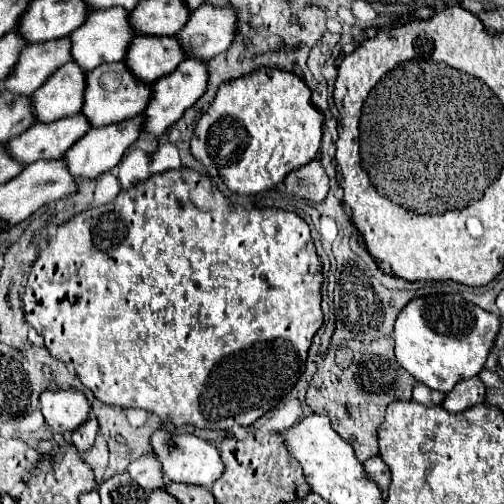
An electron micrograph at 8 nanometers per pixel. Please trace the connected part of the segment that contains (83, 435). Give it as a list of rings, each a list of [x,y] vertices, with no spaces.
[[[94,417],[88,419],[88,423],[82,423],[80,429],[76,429],[76,431],[72,433],[72,443],[74,443],[74,447],[76,447],[80,453],[88,451],[88,449],[94,445],[96,431],[98,431],[98,421],[96,421]]]

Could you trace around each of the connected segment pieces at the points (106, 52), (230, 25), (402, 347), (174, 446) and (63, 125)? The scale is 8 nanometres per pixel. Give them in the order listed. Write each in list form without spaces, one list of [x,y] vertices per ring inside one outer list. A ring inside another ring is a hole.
[[[112,7],[104,11],[92,11],[82,27],[78,27],[70,39],[72,39],[72,59],[80,63],[86,71],[96,69],[100,63],[112,63],[112,61],[124,61],[124,55],[128,53],[128,47],[134,39],[134,31],[130,25],[130,13],[124,11],[124,7]]]
[[[200,5],[190,15],[190,23],[178,33],[182,47],[190,57],[212,59],[226,51],[236,37],[238,13],[232,5]]]
[[[428,295],[414,299],[400,311],[394,325],[396,359],[416,381],[448,393],[462,379],[484,369],[486,357],[500,331],[500,319],[468,301],[462,295]]]
[[[158,429],[152,435],[152,447],[154,447],[154,455],[162,463],[162,471],[164,471],[164,477],[168,481],[202,485],[202,487],[210,489],[214,485],[214,481],[220,479],[224,473],[224,465],[222,465],[218,449],[212,443],[208,443],[196,435],[186,435],[186,433],[184,435],[172,435],[168,431]]]
[[[82,113],[52,123],[34,123],[28,131],[8,141],[6,149],[24,165],[38,159],[60,159],[88,129],[90,123]]]

